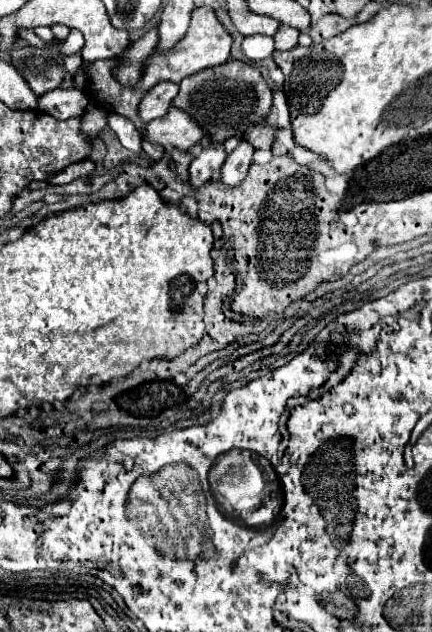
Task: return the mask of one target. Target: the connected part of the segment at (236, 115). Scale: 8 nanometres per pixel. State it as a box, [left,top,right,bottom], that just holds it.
[173,60,271,142]

